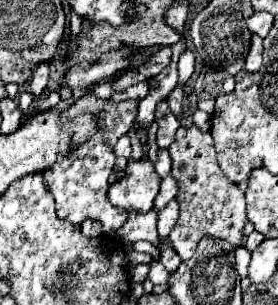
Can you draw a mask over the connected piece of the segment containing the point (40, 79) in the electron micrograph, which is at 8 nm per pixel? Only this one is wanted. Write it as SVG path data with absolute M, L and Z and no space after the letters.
M42 63L42 65L38 65L34 69L32 79L30 79L30 93L34 97L40 97L46 91L46 87L48 87L48 75L50 75L50 65L48 63Z

